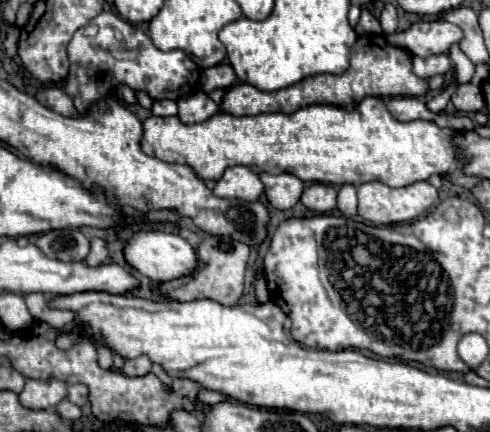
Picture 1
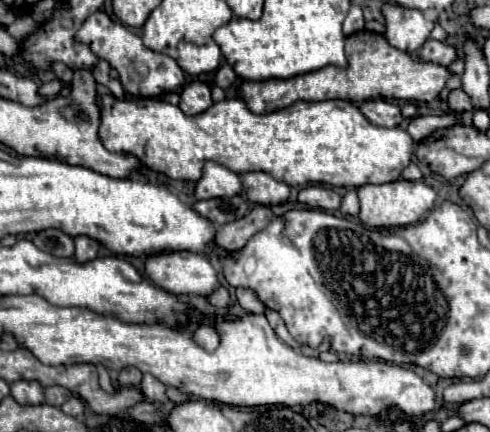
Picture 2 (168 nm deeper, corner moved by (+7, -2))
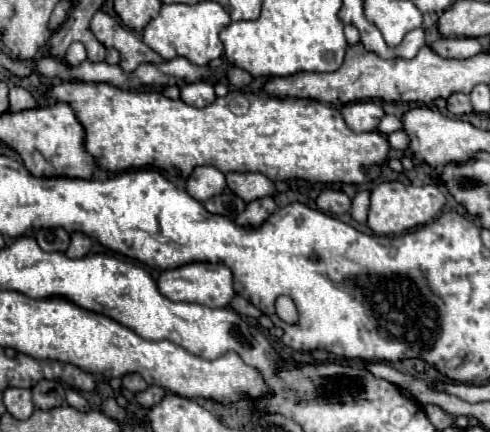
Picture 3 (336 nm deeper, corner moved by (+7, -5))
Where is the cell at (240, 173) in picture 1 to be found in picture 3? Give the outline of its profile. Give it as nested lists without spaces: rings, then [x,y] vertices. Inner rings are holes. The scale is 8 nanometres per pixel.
[[[197,166],[187,178],[187,192],[199,202],[221,194],[225,186],[225,176],[213,166]]]

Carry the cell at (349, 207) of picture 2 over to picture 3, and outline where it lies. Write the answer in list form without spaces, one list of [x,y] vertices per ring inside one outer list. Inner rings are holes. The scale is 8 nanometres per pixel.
[[[361,190],[361,192],[353,198],[351,216],[353,216],[353,220],[365,224],[365,222],[367,222],[367,214],[369,214],[369,190]]]

